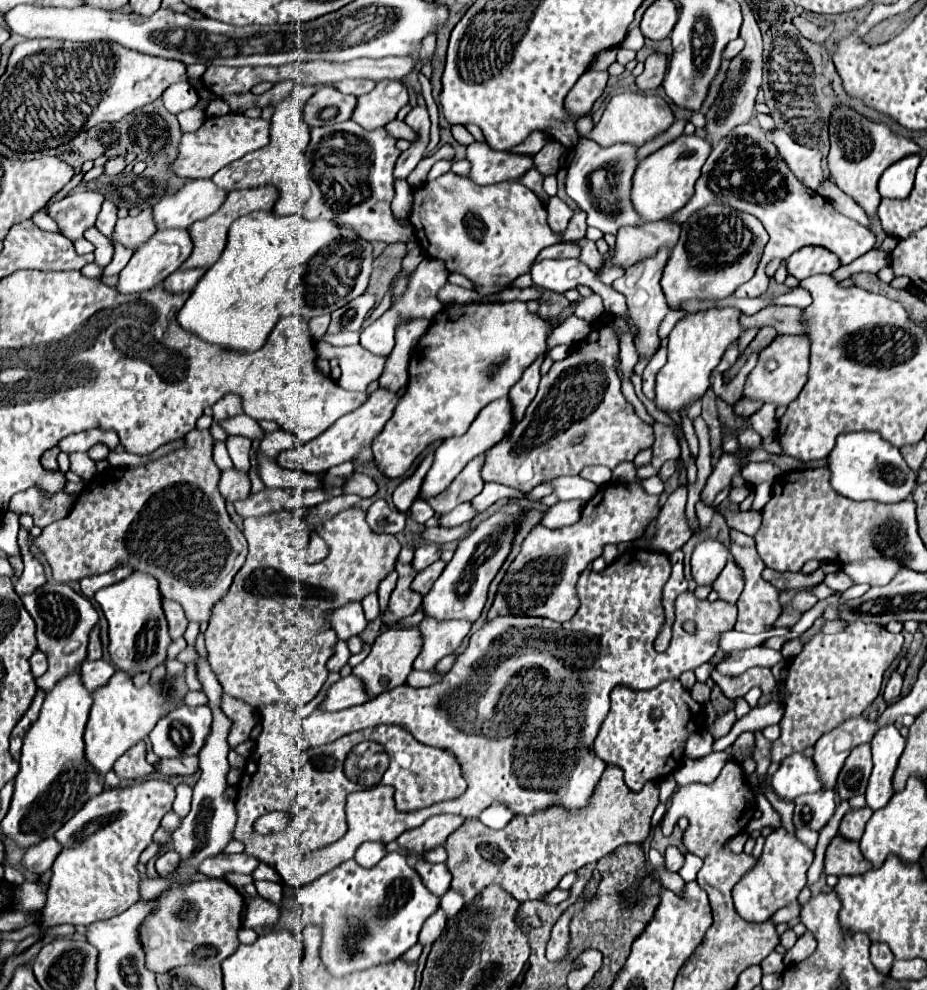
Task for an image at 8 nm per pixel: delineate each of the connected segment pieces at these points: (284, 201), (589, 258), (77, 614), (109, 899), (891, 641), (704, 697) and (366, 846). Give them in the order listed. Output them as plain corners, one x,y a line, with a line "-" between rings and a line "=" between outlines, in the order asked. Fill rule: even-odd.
302,85
292,91
288,99
278,103
276,113
272,115
272,127
270,127
270,143
258,151
252,151
238,159
236,163
230,163
228,167
220,169
212,181
224,189
250,189
250,187
262,187
262,185
274,185
278,189
278,201
274,205
274,215
302,215
304,207
310,199
310,157
308,157
308,141
310,141
310,127
304,123
302,107
306,99
316,91
316,87
=
578,239
578,241
574,241
574,243
580,243
580,261
582,263
586,263
592,271
598,271
604,263
602,263
602,255
598,253
598,249
596,249
596,245
594,245
594,241
590,241
590,239
=
46,583
44,587
36,589
30,595
22,597
24,607
36,621
36,639
38,649
46,653
48,657
48,671
36,679
38,687
44,691
50,691
62,677
66,677
72,671
78,671
82,663
86,661
86,645
88,645
88,633
98,621
98,613
92,607
92,603
78,595
74,589
70,589
64,583
=
146,779
146,781
138,781
130,787
104,789
100,795
88,799
88,803
84,803
84,807
68,823
64,823
60,831
56,831
54,839
58,839
62,851
52,865
52,877
48,881
46,891
48,899
42,909
44,927
60,923
88,925
100,919
110,919
114,915
120,915
140,899
140,873
136,869
140,853
150,845
162,817
168,811
172,811
172,801
176,797
174,785
170,785
168,781
162,779
=
850,623
846,631
834,633
834,635
816,635
810,639
802,653
790,659
788,663
788,677
784,681
786,687
786,697
784,697
784,715
780,725
780,737
772,743
770,751
770,761
782,763
788,755
802,753
806,747
812,747
820,735
832,731
832,727
838,727
850,717
860,717
870,703
878,697
882,689
882,679
886,669
892,665
892,661
900,655
902,651
904,637
898,633
890,633
886,627
880,627
878,623
=
696,682
690,692
692,698
700,704
710,700
711,690
705,683
=
362,843
358,849
356,849
356,863
360,863
362,867
372,867
376,865
382,857
386,855
384,851
384,845
382,843

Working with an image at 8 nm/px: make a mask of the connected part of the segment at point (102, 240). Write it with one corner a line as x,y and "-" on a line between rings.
90,227
84,237
96,247
96,251
94,251
96,253
96,265
100,265
104,269
114,257
114,243
106,235
102,235
96,227

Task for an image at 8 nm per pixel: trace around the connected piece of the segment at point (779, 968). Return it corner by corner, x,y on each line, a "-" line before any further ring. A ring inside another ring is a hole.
772,951
762,963
760,963
764,973
782,973
784,971
784,961
778,951

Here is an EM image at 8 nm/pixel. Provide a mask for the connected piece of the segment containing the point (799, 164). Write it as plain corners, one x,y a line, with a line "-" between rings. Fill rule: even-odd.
772,129
768,131
768,139
772,139
772,143
776,145
780,157
788,163
790,171
810,189
816,189
820,185
820,181
824,179
822,169
820,169
820,151
816,149
808,149
798,145
796,141
792,141
792,137
788,137
782,129

